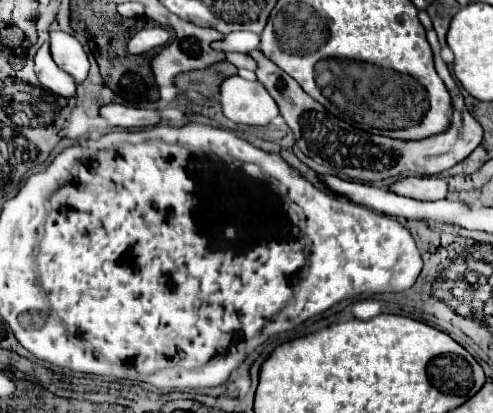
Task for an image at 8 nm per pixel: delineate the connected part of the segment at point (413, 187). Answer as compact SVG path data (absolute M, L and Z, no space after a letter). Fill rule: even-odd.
M411 175L389 185L393 193L411 197L417 201L439 201L447 197L447 181L441 177L419 177Z

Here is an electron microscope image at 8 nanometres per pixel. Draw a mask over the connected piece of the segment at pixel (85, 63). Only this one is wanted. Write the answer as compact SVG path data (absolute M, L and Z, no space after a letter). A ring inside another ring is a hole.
M51 31L51 55L53 61L81 83L89 71L89 59L83 45L65 31Z

